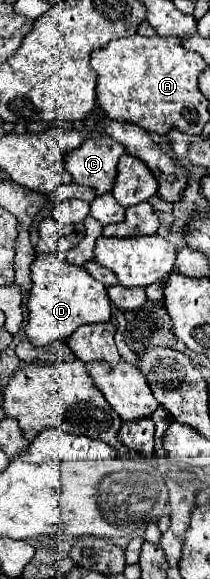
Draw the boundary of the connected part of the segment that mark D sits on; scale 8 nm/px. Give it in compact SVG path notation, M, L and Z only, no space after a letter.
M37 255L31 263L31 281L33 287L27 297L29 321L25 333L33 345L45 347L57 341L67 341L81 325L111 321L111 303L105 285L93 279L83 267L69 265L63 255Z

